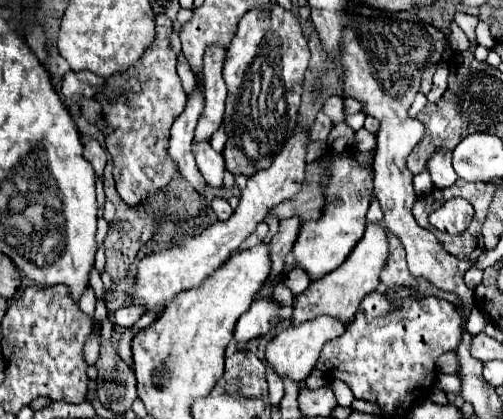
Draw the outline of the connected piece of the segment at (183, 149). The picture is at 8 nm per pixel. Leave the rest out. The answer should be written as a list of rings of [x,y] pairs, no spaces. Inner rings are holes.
[[[199,87],[193,91],[193,95],[187,97],[187,107],[181,113],[181,117],[173,123],[171,127],[171,139],[169,139],[169,157],[173,157],[173,161],[179,167],[179,173],[197,189],[197,191],[205,191],[205,179],[201,177],[197,165],[195,165],[195,157],[191,151],[191,143],[193,143],[193,131],[197,127],[197,119],[203,113],[203,105],[205,105],[205,97],[201,95]]]

